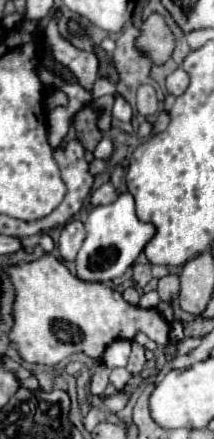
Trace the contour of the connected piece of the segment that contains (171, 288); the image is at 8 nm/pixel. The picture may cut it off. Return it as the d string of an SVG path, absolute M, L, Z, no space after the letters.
M168 274L168 276L160 278L158 294L160 294L160 300L164 300L164 302L176 300L176 298L178 298L178 276Z

